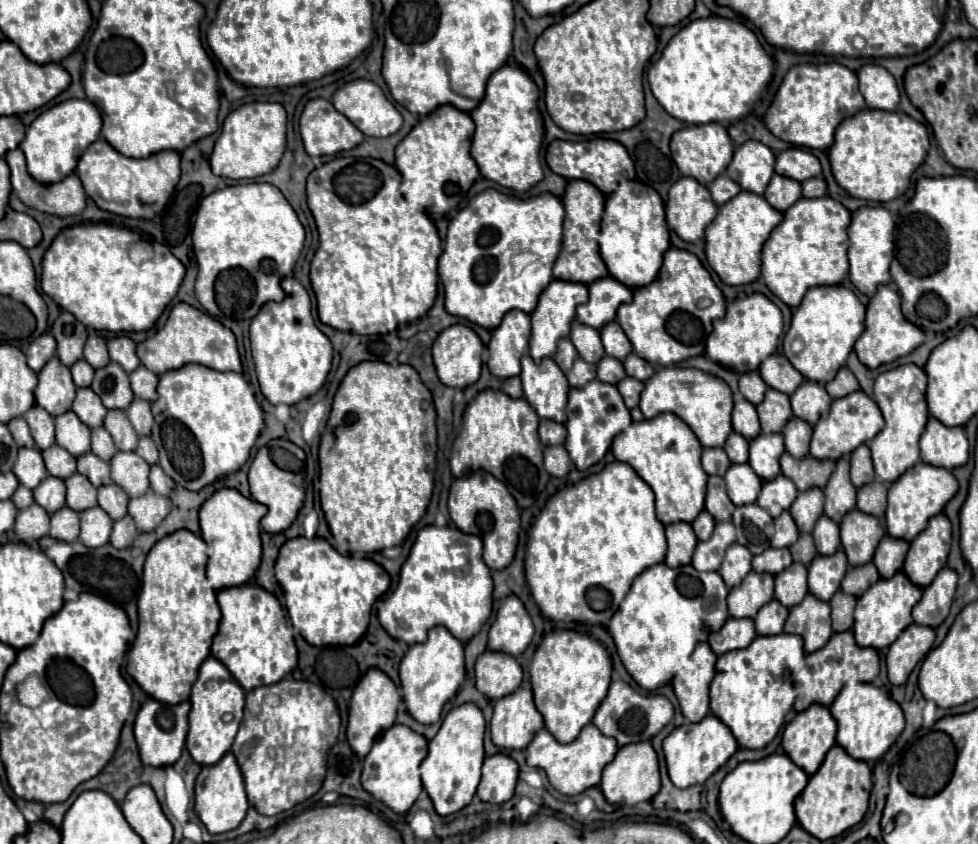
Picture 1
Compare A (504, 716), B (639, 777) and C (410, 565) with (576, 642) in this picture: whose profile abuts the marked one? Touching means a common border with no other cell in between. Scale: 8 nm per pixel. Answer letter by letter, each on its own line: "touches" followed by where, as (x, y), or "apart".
A: touches (536, 707)
B: apart
C: apart

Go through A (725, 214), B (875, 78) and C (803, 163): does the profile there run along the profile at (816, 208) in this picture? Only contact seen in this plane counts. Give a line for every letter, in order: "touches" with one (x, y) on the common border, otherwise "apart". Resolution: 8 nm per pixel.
A: touches (765, 242)
B: apart
C: apart

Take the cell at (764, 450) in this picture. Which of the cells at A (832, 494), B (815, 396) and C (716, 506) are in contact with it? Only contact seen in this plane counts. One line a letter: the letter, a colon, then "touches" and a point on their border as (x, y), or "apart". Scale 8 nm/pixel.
A: apart
B: apart
C: apart

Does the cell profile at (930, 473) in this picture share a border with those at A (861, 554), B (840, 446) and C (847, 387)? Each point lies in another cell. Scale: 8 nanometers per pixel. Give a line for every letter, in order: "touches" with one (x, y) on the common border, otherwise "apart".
A: touches (884, 528)
B: apart
C: apart

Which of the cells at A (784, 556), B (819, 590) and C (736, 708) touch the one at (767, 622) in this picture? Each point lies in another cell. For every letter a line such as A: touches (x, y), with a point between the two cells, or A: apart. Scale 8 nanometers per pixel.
A: apart
B: apart
C: touches (770, 634)

